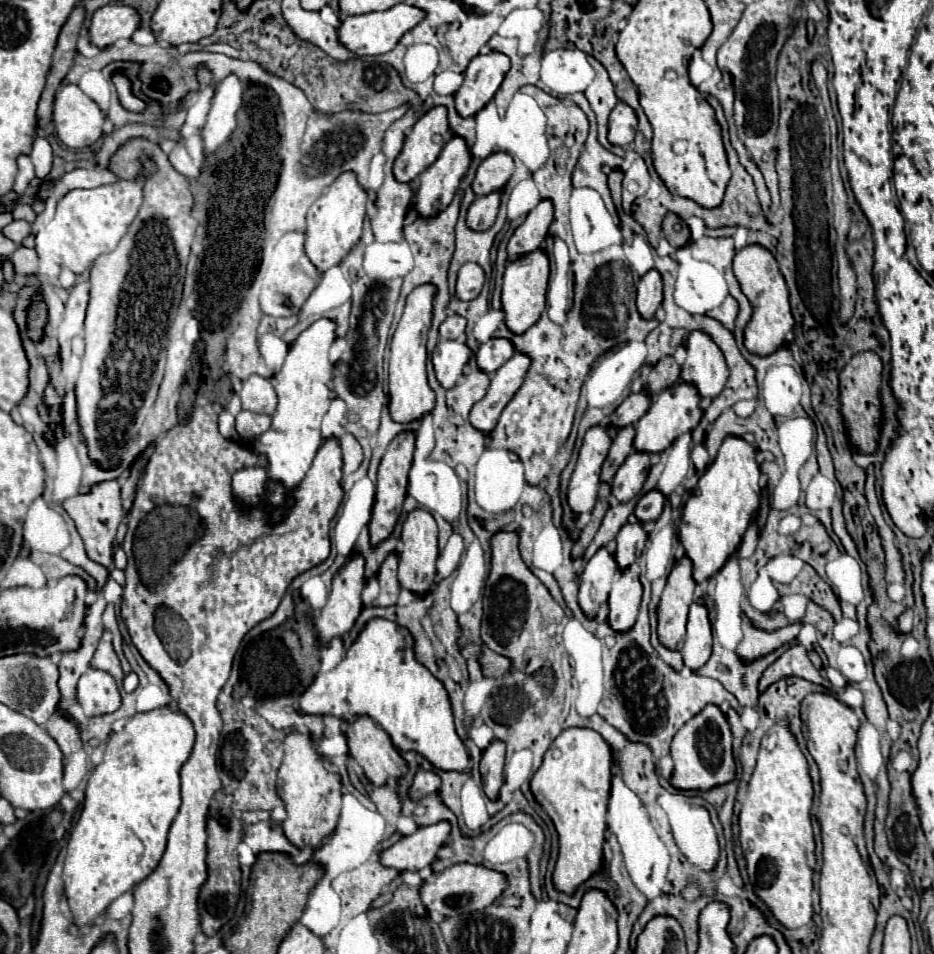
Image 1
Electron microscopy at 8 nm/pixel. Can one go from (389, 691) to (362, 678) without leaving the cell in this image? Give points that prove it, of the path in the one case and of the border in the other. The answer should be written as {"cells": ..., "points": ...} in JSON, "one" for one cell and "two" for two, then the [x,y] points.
{"cells":"one","points":[[375,686]]}

